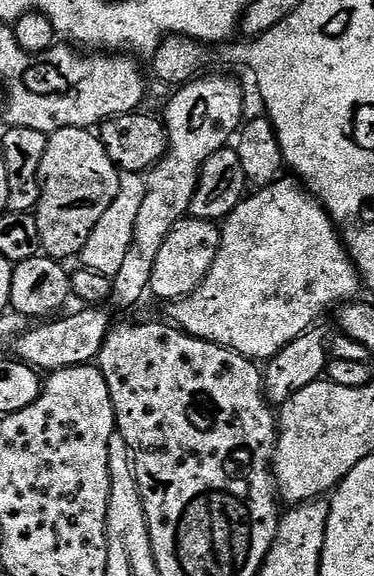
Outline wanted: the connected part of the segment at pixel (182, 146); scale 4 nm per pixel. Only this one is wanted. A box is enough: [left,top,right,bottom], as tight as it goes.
[109,74,244,312]

